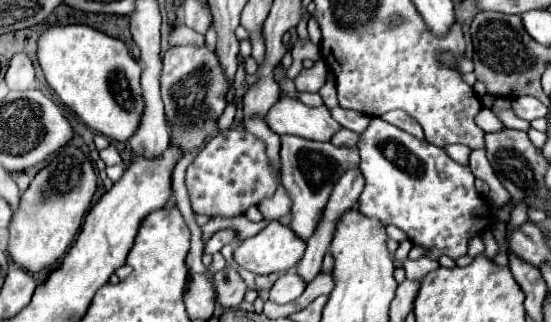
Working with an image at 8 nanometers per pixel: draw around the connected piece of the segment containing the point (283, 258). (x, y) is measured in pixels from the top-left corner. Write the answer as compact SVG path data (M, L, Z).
M270 221L258 235L244 239L236 247L234 259L240 267L256 275L284 273L288 269L276 267L296 267L298 259L302 259L302 251L306 251L306 243L302 243L288 225Z

